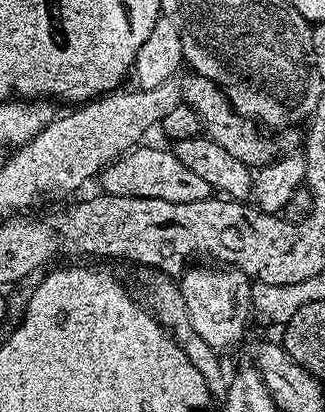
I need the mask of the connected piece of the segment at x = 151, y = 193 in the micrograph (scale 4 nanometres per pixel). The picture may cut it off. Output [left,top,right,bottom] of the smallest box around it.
[99,145,211,204]

